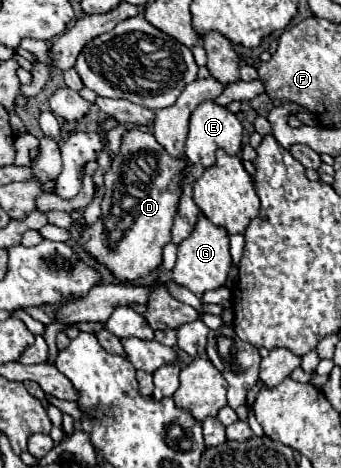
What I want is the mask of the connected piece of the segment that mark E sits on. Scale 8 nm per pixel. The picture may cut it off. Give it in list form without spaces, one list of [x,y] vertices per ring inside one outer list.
[[[203,101],[201,105],[195,107],[195,111],[189,117],[189,133],[187,133],[187,139],[185,139],[185,155],[193,165],[201,163],[203,167],[211,167],[215,163],[217,149],[223,149],[225,153],[231,153],[231,155],[239,155],[241,133],[243,133],[243,127],[233,113],[229,113],[225,107],[221,107],[213,101]]]

